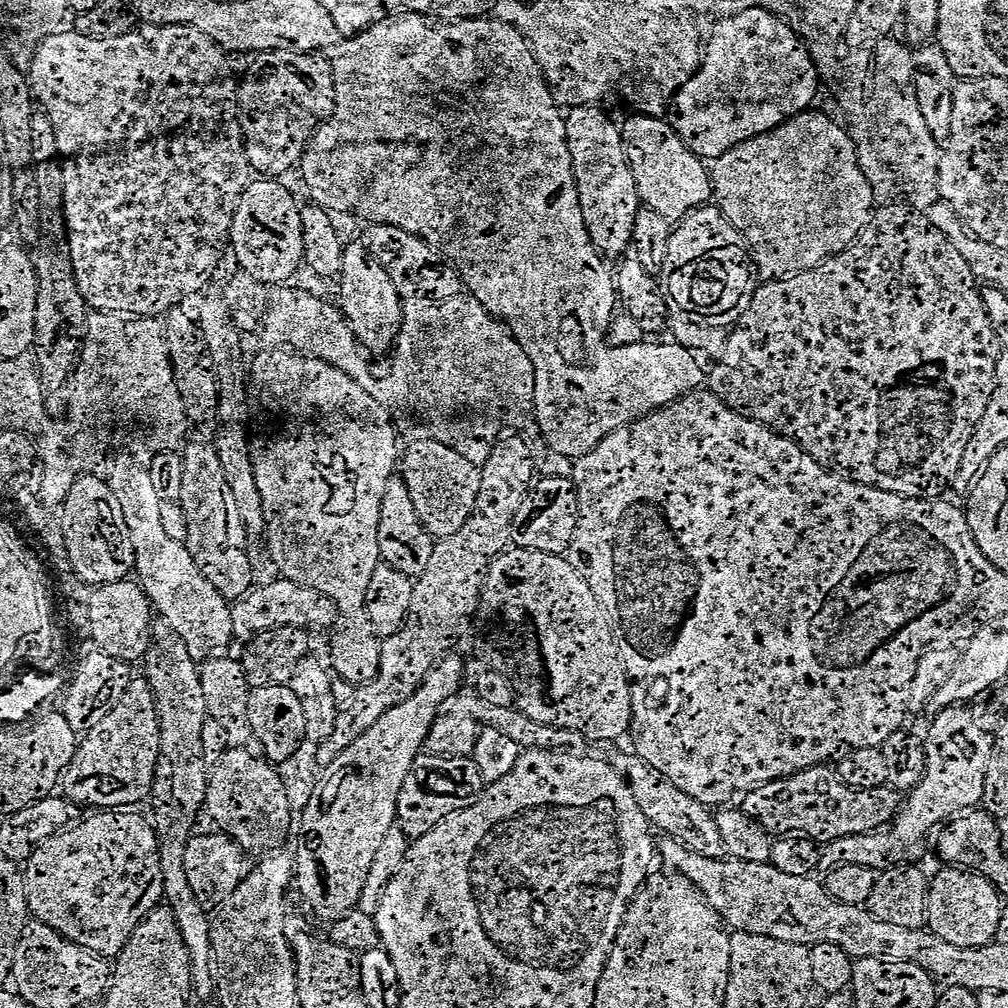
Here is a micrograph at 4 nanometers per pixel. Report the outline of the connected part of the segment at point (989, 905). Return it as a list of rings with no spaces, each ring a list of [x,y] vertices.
[[[944,866],[937,876],[933,875],[928,889],[928,918],[926,927],[929,932],[954,942],[954,946],[981,948],[993,943],[998,934],[1002,897],[991,882],[982,874],[965,870],[960,866]]]

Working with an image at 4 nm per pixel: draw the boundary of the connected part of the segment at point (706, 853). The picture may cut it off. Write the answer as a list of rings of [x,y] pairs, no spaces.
[[[629,754],[624,761],[619,761],[618,767],[634,794],[634,802],[638,802],[638,810],[646,814],[649,824],[657,833],[664,832],[660,834],[682,842],[692,851],[702,854],[704,858],[725,859],[722,834],[718,834],[718,822],[709,805],[698,802],[690,798],[690,794],[678,790],[678,786],[674,786],[674,782],[670,782],[666,774],[658,774],[654,766],[647,764],[638,755]]]

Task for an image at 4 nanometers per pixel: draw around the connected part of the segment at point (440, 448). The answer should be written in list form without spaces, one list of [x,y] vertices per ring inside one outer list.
[[[416,438],[411,443],[408,449],[403,449],[398,464],[399,475],[404,477],[406,490],[410,490],[410,499],[414,502],[414,510],[418,510],[418,518],[422,518],[422,526],[436,540],[445,540],[458,534],[458,530],[466,526],[466,518],[470,518],[476,509],[480,468],[462,458],[458,446],[450,446],[450,442],[438,438]]]

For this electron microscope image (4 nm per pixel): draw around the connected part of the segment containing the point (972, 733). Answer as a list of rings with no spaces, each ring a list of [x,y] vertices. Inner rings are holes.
[[[968,706],[947,708],[934,717],[924,740],[928,755],[926,775],[914,791],[907,793],[896,819],[879,832],[827,841],[820,853],[821,869],[870,866],[883,870],[895,868],[898,864],[916,864],[924,856],[924,843],[932,831],[935,833],[949,820],[975,809],[983,801],[993,737],[980,725],[972,710]]]

